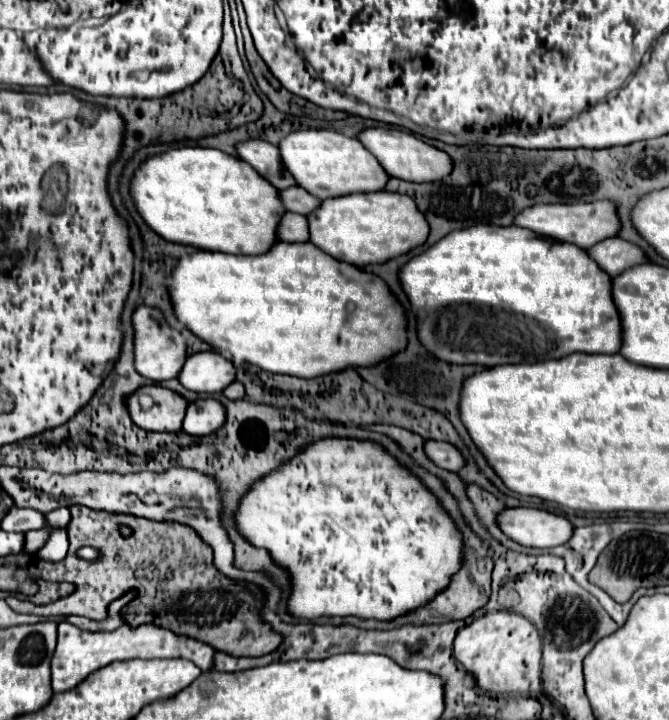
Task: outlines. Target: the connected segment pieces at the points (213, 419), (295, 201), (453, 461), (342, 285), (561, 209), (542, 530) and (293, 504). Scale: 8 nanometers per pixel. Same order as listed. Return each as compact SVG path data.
M202 398L188 406L184 418L184 432L192 436L206 436L216 432L226 422L226 408L214 398Z
M294 186L294 188L288 188L288 190L280 190L280 196L284 200L286 210L288 212L298 212L298 214L310 214L322 204L316 196L312 196L310 192L306 192L300 186Z
M428 440L426 442L426 454L442 468L452 470L452 472L460 472L464 468L464 456L460 454L460 450L448 442L436 442L436 440Z
M276 242L276 248L260 256L196 252L176 264L166 286L180 324L212 344L218 352L232 354L274 374L316 378L346 368L376 366L408 344L404 308L386 282L376 274L334 260L310 242Z
M598 200L590 204L536 204L536 208L526 208L524 212L520 212L520 216L516 216L516 224L540 236L576 244L584 250L596 246L606 238L618 236L622 228L616 204L612 200Z
M508 508L500 514L498 524L514 542L534 548L566 544L574 532L568 518L538 508Z
M322 438L304 446L304 452L248 488L234 520L244 540L268 550L274 564L290 574L292 592L286 610L300 620L356 616L390 622L426 606L444 592L464 562L462 534L440 500L418 476L370 440Z

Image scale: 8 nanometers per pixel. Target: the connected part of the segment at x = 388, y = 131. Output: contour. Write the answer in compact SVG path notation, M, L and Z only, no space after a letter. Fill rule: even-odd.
M368 128L358 138L372 154L376 154L384 170L394 178L406 182L438 182L452 172L452 158L446 152L422 142L410 132L398 128Z

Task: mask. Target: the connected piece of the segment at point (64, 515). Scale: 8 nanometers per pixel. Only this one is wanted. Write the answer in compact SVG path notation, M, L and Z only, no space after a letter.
M58 508L58 510L46 514L46 524L50 528L66 528L68 526L68 520L70 520L68 508Z

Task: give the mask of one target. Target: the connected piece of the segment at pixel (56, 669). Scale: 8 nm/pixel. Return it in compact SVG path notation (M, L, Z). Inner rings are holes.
M62 622L58 626L58 646L52 658L52 690L54 692L64 692L80 684L90 672L104 668L110 662L116 660L150 660L150 658L184 658L194 662L200 670L210 670L212 668L212 658L214 652L206 644L200 644L198 640L192 640L188 636L176 636L174 632L156 628L152 624L140 626L140 628L126 628L122 624L114 632L84 632L70 622Z

